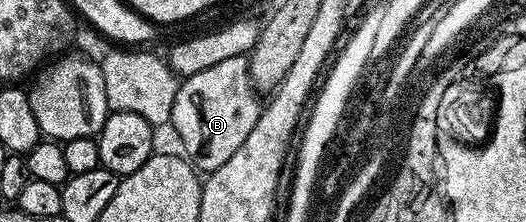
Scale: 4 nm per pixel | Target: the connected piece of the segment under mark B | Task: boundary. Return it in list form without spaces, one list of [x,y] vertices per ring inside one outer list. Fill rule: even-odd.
[[[247,56],[222,59],[222,63],[214,63],[214,67],[206,67],[206,71],[198,71],[179,82],[170,125],[176,128],[184,144],[183,152],[201,170],[222,167],[260,118],[262,101],[248,79],[247,65]]]

